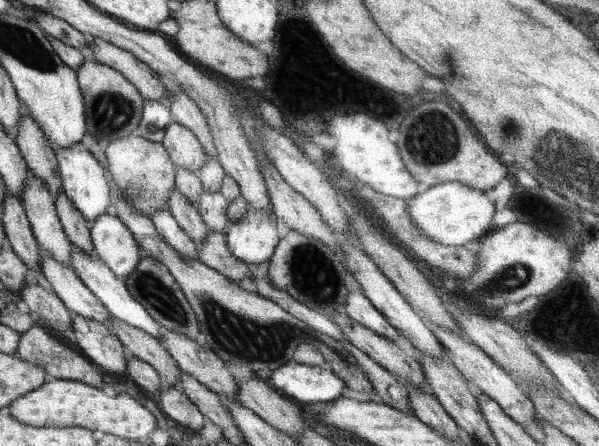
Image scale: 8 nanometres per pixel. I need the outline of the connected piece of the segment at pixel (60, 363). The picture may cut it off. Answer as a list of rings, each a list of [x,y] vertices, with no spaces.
[[[34,324],[30,329],[21,333],[17,355],[22,360],[30,362],[30,364],[42,366],[44,372],[51,379],[80,381],[101,390],[104,387],[105,382],[102,380],[104,377],[103,369],[100,366],[92,365],[92,362],[73,345],[52,336],[43,325]]]

